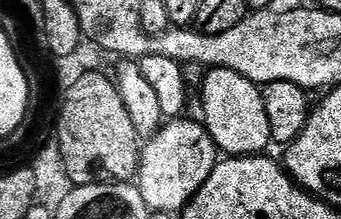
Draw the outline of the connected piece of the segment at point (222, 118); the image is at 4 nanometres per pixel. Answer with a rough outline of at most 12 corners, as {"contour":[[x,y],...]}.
{"contour":[[229,68],[207,69],[202,123],[221,153],[272,144],[264,93]]}

